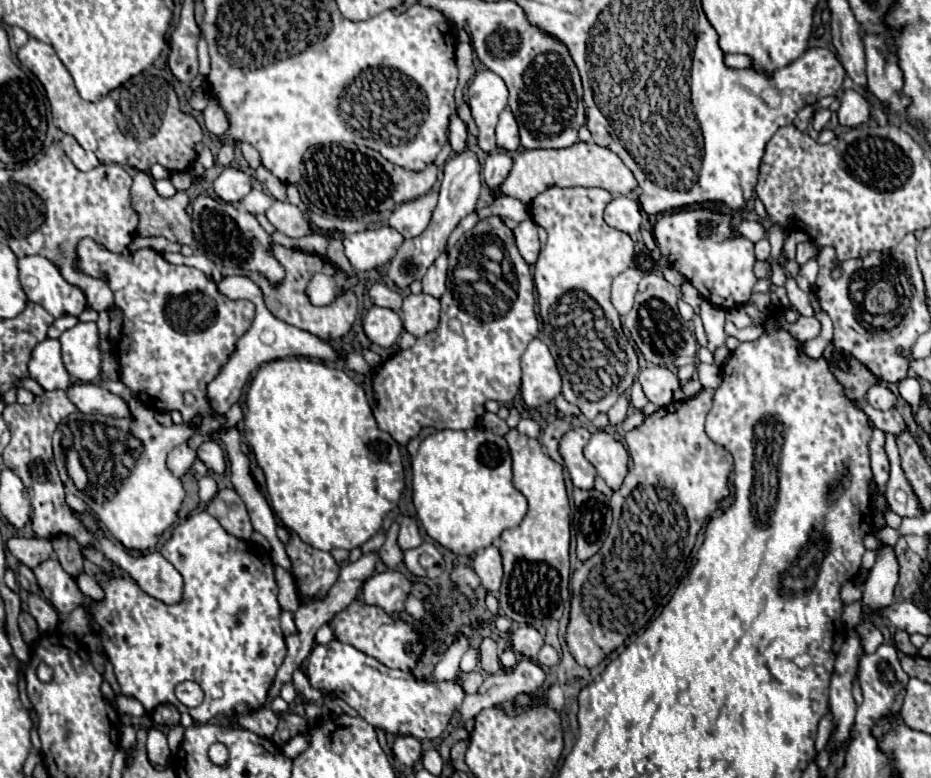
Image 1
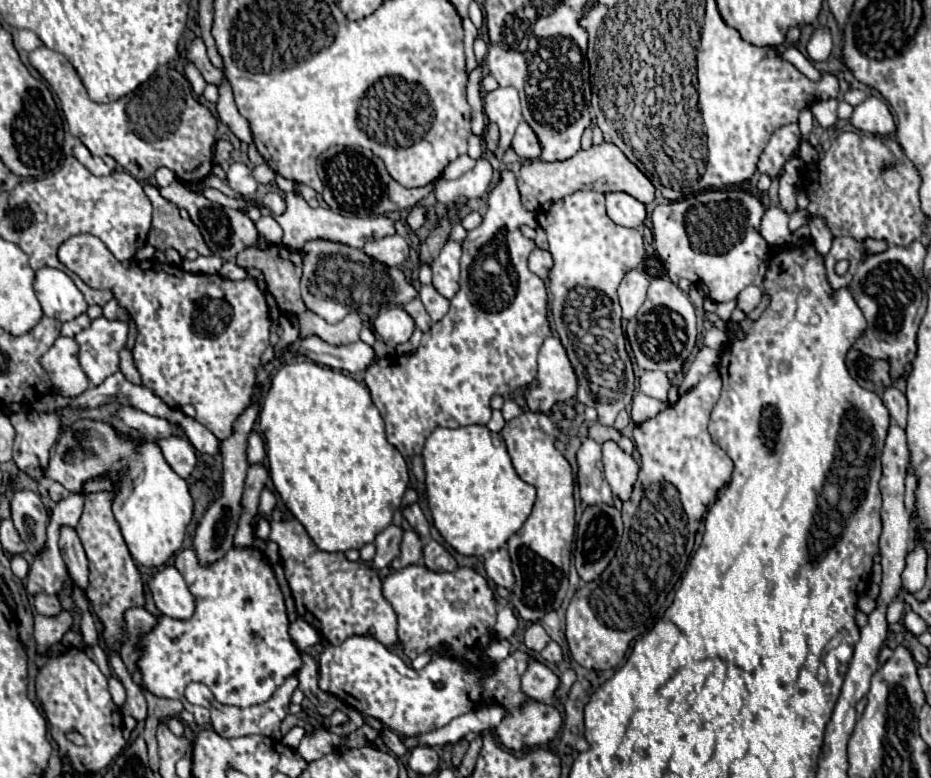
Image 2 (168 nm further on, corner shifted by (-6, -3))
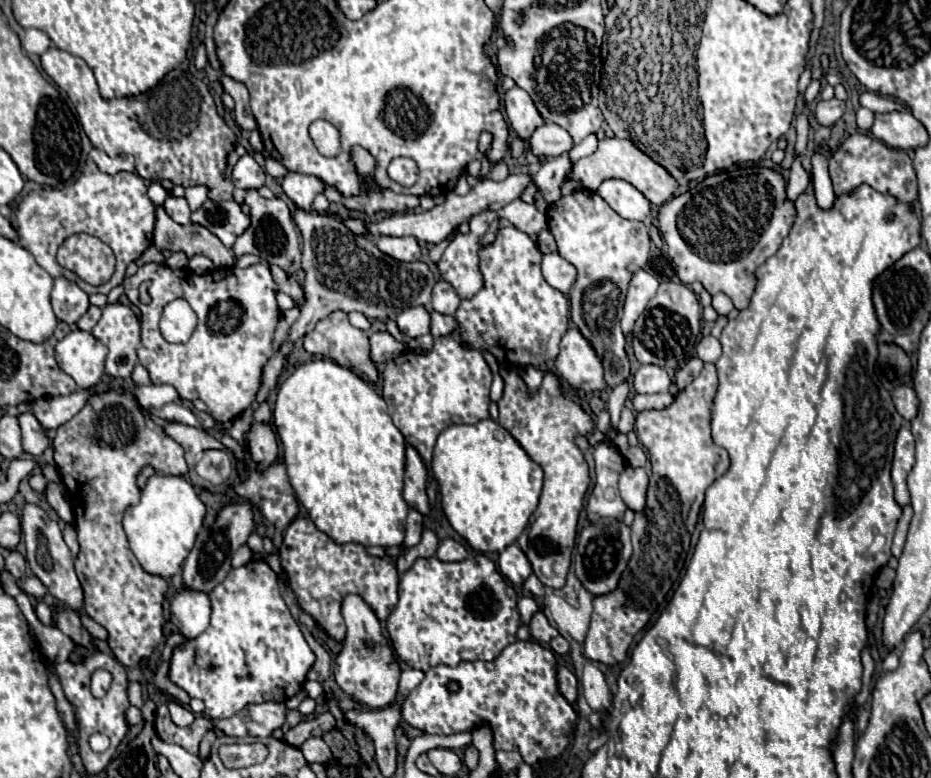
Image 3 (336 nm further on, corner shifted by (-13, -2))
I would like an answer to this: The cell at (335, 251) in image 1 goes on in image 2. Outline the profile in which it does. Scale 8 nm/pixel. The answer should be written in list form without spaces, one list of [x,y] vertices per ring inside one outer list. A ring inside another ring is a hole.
[[[276,175],[276,185],[280,191],[284,191],[284,199],[286,199],[286,213],[280,217],[274,217],[280,227],[284,229],[284,237],[282,237],[282,245],[288,247],[290,251],[300,251],[302,245],[310,239],[318,239],[318,237],[326,237],[330,241],[338,241],[338,243],[346,243],[350,247],[362,249],[368,241],[374,239],[382,239],[386,235],[394,235],[394,219],[390,217],[344,217],[340,213],[334,213],[332,209],[312,209],[298,193],[296,187],[298,183],[284,179],[282,175]]]

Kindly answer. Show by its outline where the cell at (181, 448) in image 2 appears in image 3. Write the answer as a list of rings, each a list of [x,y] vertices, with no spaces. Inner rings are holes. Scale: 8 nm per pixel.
[[[101,394],[93,396],[89,404],[75,414],[69,422],[57,428],[57,436],[53,440],[55,450],[55,464],[59,468],[59,474],[63,478],[63,484],[67,486],[69,480],[69,502],[73,506],[75,516],[75,530],[79,536],[81,552],[75,560],[75,572],[79,576],[79,582],[85,592],[85,612],[101,624],[109,632],[109,648],[115,654],[115,658],[125,668],[139,668],[143,658],[149,658],[163,638],[163,596],[167,592],[167,582],[161,576],[153,576],[141,568],[135,554],[129,548],[127,536],[121,528],[121,518],[127,506],[133,506],[139,502],[139,488],[135,484],[135,478],[143,466],[153,466],[155,470],[163,474],[187,474],[187,462],[183,458],[183,448],[171,440],[161,426],[157,426],[139,404],[127,396],[127,394]]]

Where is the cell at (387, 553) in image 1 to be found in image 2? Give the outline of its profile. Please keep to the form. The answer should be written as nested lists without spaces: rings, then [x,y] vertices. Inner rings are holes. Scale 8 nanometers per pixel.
[[[406,531],[404,539],[402,539],[402,549],[400,555],[392,561],[394,569],[402,569],[406,565],[414,565],[422,561],[422,539],[416,531]]]

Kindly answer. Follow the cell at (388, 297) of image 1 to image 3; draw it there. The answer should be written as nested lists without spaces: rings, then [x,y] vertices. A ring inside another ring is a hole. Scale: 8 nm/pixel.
[[[429,310],[429,316],[431,316],[431,336],[433,338],[439,338],[439,336],[447,336],[455,330],[455,318],[453,316],[445,316],[445,314],[439,314],[439,312],[433,312]]]

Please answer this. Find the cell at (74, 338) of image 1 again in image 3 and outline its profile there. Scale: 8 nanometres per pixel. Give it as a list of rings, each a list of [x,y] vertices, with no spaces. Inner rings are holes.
[[[107,304],[91,334],[109,350],[105,358],[105,374],[111,378],[131,376],[131,370],[137,364],[137,346],[141,334],[141,326],[133,310],[123,304]]]

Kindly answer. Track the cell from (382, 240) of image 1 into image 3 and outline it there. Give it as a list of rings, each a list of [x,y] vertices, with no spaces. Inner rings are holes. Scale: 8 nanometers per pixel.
[[[379,236],[377,248],[381,252],[385,252],[387,256],[401,260],[401,262],[413,262],[413,260],[421,258],[421,248],[413,236],[401,236],[401,238]]]

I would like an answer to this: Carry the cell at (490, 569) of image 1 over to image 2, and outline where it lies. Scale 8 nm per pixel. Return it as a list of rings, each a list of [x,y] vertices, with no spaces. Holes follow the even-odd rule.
[[[502,547],[502,549],[494,551],[494,553],[490,553],[490,555],[486,557],[484,567],[486,567],[488,577],[490,577],[490,579],[492,579],[496,585],[506,587],[506,589],[510,589],[510,587],[514,585],[512,563],[510,563],[508,549],[506,549],[506,547]]]

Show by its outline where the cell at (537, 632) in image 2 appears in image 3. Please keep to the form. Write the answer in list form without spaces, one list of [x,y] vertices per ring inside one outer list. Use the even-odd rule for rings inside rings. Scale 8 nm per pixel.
[[[537,612],[537,614],[531,618],[531,622],[529,622],[529,632],[531,632],[531,638],[535,638],[535,640],[541,642],[541,644],[547,644],[551,638],[559,636],[557,628],[553,628],[553,626],[547,622],[547,618],[545,618],[543,612]]]

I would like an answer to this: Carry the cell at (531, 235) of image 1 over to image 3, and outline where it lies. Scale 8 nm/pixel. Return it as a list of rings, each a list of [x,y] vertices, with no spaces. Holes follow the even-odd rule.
[[[551,252],[551,254],[543,256],[541,270],[543,270],[543,278],[547,280],[549,286],[561,290],[563,294],[569,294],[569,288],[577,276],[577,270],[573,264],[569,264],[557,252]]]

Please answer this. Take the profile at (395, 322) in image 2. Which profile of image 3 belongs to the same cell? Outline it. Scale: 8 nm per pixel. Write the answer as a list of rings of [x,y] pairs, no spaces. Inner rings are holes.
[[[415,306],[415,308],[407,308],[405,312],[401,312],[395,318],[399,330],[409,336],[409,338],[417,338],[423,334],[429,334],[429,312],[423,306]]]

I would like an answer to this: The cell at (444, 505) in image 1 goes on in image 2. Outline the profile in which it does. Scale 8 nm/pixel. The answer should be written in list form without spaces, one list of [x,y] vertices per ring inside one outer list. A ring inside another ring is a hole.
[[[468,425],[458,429],[438,427],[426,439],[422,459],[424,459],[424,471],[426,471],[428,505],[432,511],[434,525],[440,531],[440,535],[458,553],[476,555],[476,557],[492,553],[502,545],[506,545],[508,537],[514,535],[528,519],[536,499],[536,489],[518,477],[500,433],[492,433],[484,425]]]

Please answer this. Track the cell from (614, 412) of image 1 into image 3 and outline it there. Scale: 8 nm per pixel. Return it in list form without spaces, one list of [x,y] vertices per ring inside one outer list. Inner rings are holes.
[[[625,406],[625,408],[621,410],[621,420],[619,420],[617,430],[619,430],[621,434],[627,434],[627,432],[631,432],[633,428],[635,428],[635,412],[633,412],[629,406]]]

